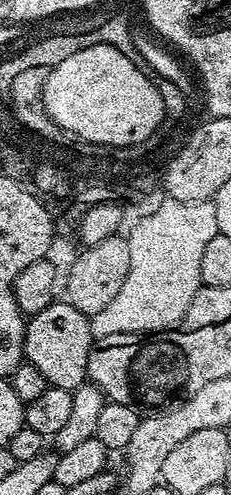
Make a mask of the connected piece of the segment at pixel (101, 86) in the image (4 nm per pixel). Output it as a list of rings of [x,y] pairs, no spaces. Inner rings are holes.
[[[109,45],[88,47],[51,68],[43,87],[42,101],[56,128],[65,129],[75,137],[82,137],[92,145],[142,144],[161,125],[165,113],[163,99],[151,79],[143,75],[126,55]]]

